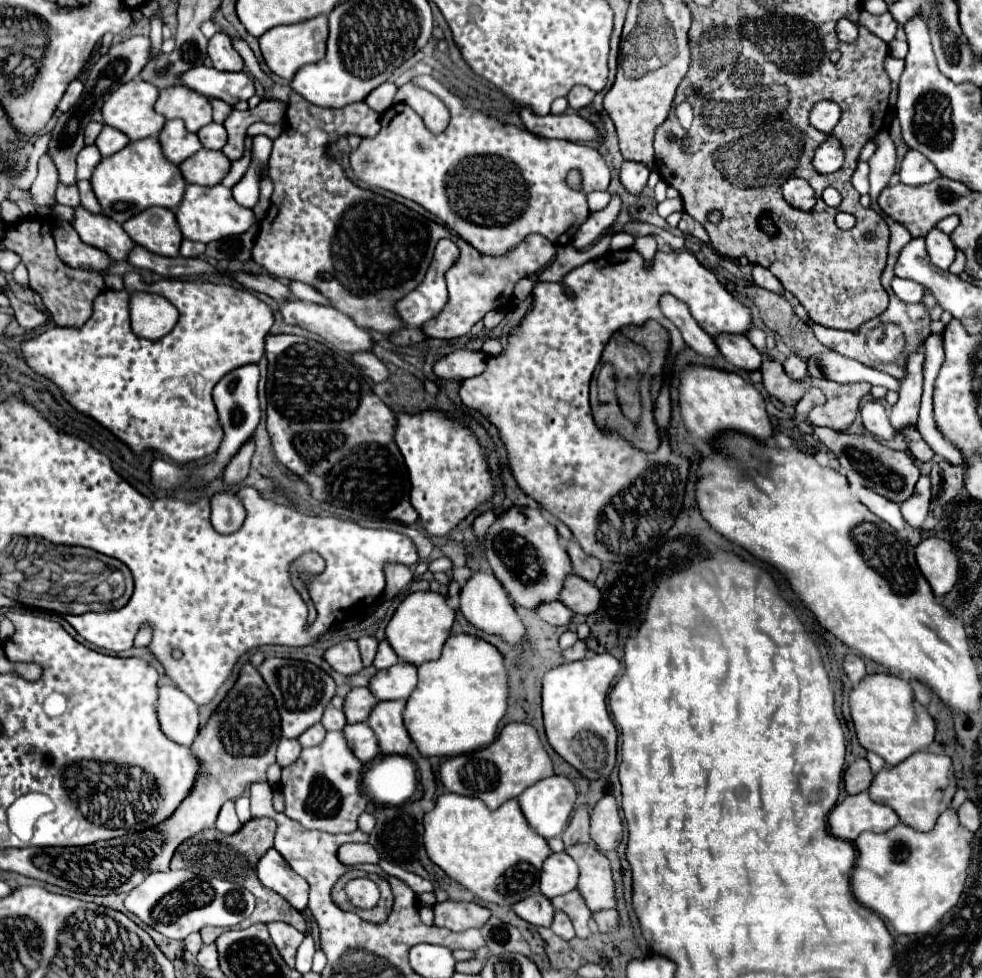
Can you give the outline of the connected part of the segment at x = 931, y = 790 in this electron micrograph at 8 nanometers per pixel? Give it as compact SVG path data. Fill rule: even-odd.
M916 752L904 762L886 766L878 774L874 774L868 792L874 802L890 806L906 826L918 832L932 830L934 822L950 806L956 792L956 774L952 768L952 760L948 756L938 756L932 752Z

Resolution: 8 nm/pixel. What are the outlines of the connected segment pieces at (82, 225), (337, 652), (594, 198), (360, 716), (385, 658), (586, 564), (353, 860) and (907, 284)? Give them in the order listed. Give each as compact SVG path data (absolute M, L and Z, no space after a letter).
M76 206L72 226L86 244L108 252L116 262L126 260L128 252L134 246L118 222L106 218L104 214L90 214L84 206Z
M342 640L334 644L332 648L326 650L324 654L326 662L340 674L356 674L362 670L362 660L360 660L360 650L356 640Z
M592 192L588 194L588 206L590 206L590 212L598 212L598 210L604 210L610 202L610 194L608 192Z
M352 688L344 702L344 714L350 724L368 720L372 708L378 704L378 698L368 688Z
M382 640L380 646L378 646L378 652L376 652L376 658L374 658L374 666L382 670L382 668L394 666L396 662L398 662L398 656L394 654L392 646L390 646L386 640Z
M570 540L566 544L566 552L568 552L570 562L574 566L574 574L578 574L580 578L584 578L588 582L594 582L598 578L598 574L600 574L600 560L584 554L584 550L580 550L576 540Z
M344 844L338 850L338 858L342 864L348 864L348 866L364 864L364 862L370 862L370 864L380 862L378 852L370 844Z
M894 278L892 280L892 290L894 294L906 302L906 304L916 304L922 300L924 296L924 288L918 284L918 282L912 282L912 280L904 280L904 278Z

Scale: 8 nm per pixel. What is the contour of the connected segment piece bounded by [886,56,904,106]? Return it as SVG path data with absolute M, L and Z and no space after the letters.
M888 56L886 58L886 72L892 80L892 92L890 92L890 106L896 104L896 94L898 94L898 80L902 76L902 70L904 70L904 60L898 60L898 58L892 58Z

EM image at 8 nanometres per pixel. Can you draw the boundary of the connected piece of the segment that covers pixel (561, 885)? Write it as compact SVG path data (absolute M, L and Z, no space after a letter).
M552 854L542 868L540 876L540 890L548 898L556 898L562 894L568 894L578 884L578 866L576 862L566 854Z

